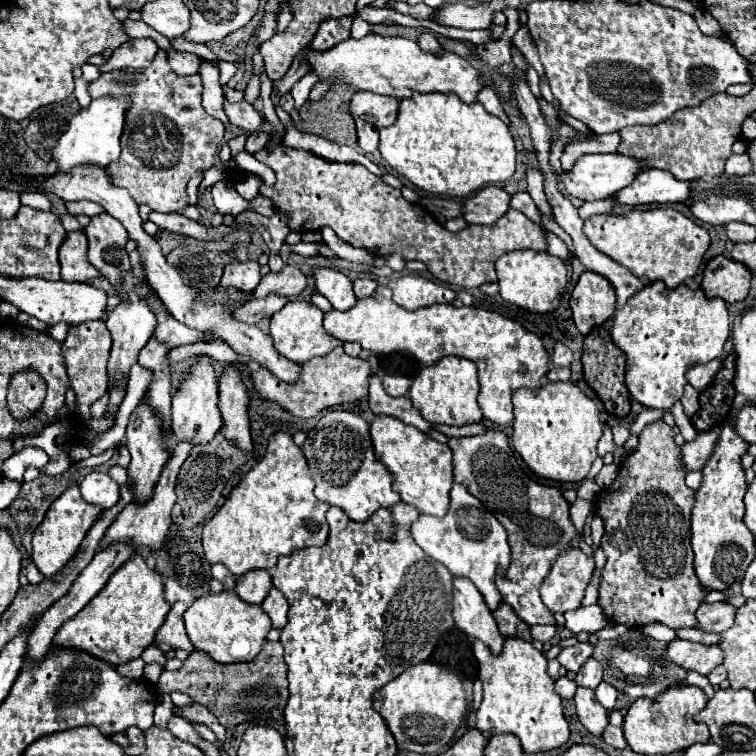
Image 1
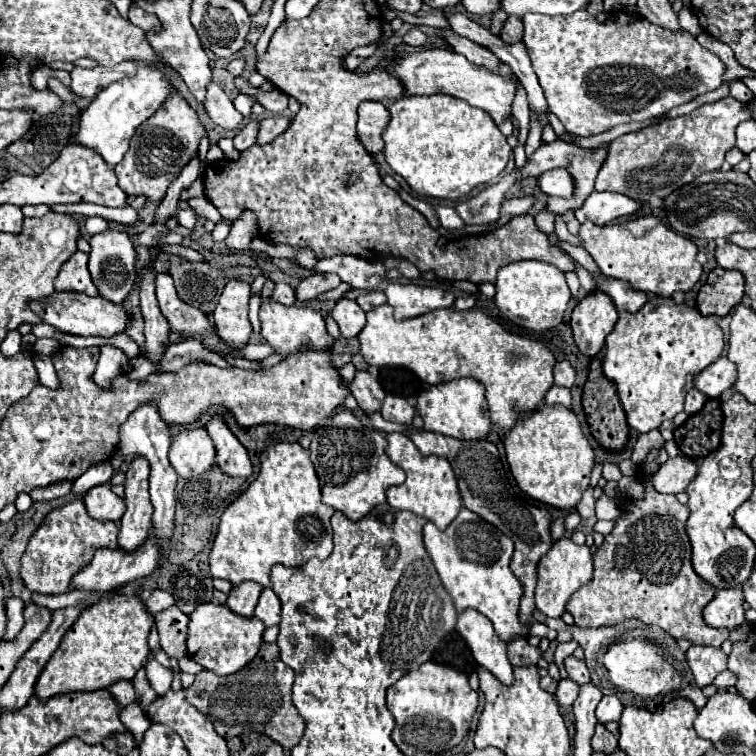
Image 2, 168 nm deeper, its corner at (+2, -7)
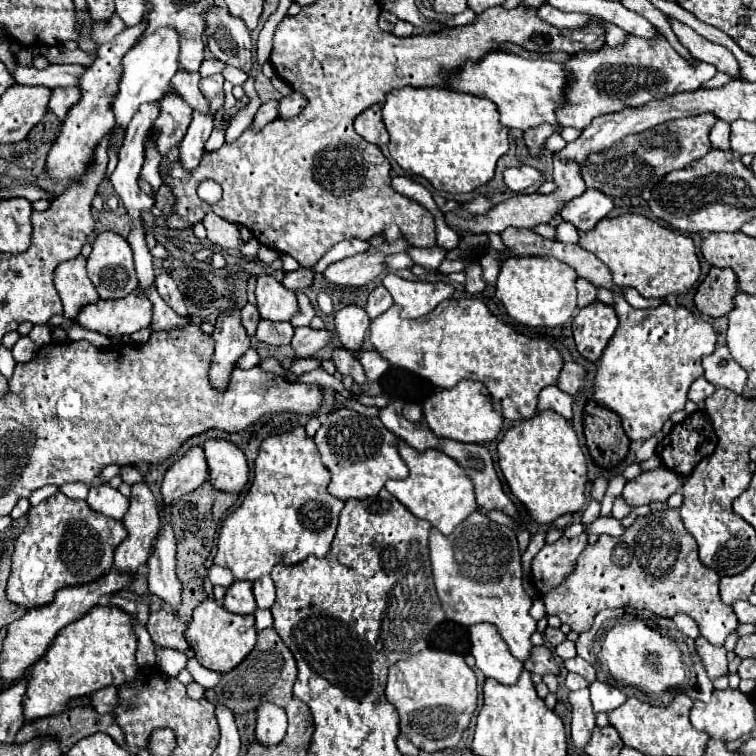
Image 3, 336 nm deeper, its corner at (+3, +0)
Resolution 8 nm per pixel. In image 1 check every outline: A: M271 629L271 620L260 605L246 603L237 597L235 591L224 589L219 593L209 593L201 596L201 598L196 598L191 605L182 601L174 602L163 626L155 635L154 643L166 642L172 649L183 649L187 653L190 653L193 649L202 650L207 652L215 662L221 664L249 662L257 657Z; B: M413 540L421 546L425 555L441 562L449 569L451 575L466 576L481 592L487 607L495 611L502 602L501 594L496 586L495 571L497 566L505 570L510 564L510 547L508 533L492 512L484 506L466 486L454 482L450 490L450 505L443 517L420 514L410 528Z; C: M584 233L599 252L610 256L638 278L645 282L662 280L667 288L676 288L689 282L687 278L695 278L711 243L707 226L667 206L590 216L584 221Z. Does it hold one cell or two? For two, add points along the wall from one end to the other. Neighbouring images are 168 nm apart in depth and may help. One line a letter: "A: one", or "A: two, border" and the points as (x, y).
A: two, border (188, 605), (183, 612), (182, 618), (188, 639), (194, 648)
B: one
C: one

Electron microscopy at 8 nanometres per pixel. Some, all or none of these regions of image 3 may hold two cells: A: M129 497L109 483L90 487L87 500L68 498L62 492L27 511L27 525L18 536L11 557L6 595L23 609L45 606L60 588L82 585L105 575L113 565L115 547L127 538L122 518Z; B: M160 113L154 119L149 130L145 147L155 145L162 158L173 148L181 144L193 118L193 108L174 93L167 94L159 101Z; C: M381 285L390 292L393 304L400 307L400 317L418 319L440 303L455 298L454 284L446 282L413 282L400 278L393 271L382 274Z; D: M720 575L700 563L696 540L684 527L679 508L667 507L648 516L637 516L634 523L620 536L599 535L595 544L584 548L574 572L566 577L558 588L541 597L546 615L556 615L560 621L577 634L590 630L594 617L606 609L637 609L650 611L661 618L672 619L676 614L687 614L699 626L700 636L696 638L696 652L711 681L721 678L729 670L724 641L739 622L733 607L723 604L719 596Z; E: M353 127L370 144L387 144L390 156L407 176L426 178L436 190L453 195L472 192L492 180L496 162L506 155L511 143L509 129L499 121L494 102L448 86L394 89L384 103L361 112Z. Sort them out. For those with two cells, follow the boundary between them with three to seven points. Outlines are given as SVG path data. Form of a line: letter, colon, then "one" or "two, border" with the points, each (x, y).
A: two, border (86, 501), (95, 511), (121, 521)
B: one
C: one
D: two, border (700, 636), (702, 635), (714, 645), (723, 646)
E: two, border (383, 103), (380, 111), (381, 119), (388, 135), (387, 144)

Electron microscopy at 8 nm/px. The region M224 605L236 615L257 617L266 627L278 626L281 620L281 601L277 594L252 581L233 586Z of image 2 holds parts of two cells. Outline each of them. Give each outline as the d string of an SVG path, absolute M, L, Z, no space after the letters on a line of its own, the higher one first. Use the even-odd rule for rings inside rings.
M252 581L243 582L233 586L228 593L224 605L229 607L231 612L236 613L236 615L242 617L254 616L254 611L263 588L264 587L259 586L259 583Z
M263 588L259 596L254 617L257 617L266 627L278 626L281 620L281 601L273 589Z

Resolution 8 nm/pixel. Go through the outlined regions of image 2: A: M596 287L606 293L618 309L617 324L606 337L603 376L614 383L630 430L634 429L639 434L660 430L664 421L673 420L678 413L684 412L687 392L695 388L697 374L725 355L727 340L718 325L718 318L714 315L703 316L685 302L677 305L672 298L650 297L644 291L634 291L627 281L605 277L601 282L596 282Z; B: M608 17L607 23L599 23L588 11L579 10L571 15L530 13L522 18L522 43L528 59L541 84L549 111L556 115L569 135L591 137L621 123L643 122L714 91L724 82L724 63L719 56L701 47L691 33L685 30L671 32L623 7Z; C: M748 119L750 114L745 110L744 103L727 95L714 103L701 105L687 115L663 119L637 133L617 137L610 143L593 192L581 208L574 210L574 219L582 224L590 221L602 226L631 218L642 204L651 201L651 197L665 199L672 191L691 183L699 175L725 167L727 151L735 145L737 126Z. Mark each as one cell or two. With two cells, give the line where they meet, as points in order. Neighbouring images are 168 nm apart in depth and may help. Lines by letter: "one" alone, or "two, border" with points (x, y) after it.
A: two, border (649, 296), (634, 313), (628, 310), (618, 311)
B: one
C: two, border (594, 190), (626, 195), (638, 200), (641, 204)

